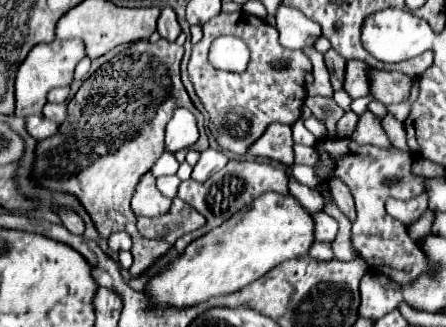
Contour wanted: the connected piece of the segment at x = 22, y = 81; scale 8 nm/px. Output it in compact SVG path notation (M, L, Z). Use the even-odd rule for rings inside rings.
M54 39L52 43L38 43L20 65L16 75L16 117L42 115L42 107L46 103L46 93L54 87L64 87L72 83L72 73L78 61L86 57L86 49L78 39Z

